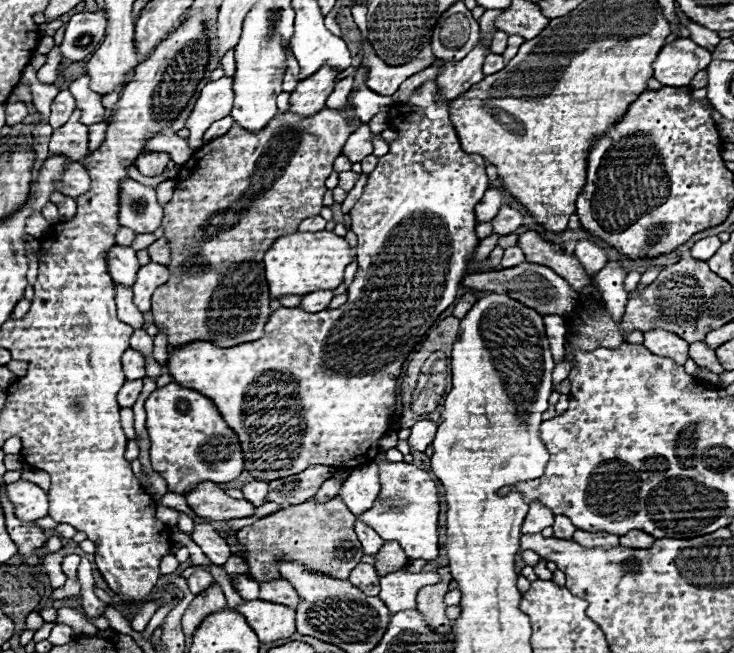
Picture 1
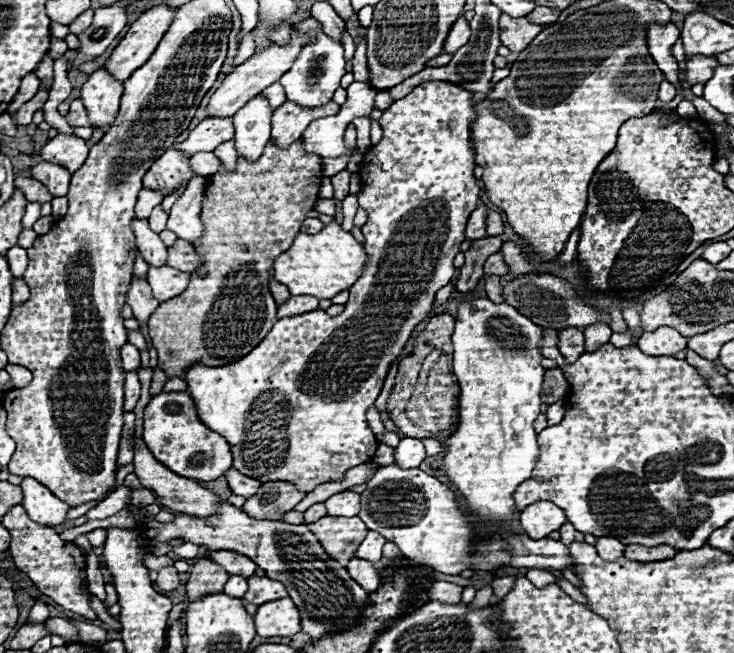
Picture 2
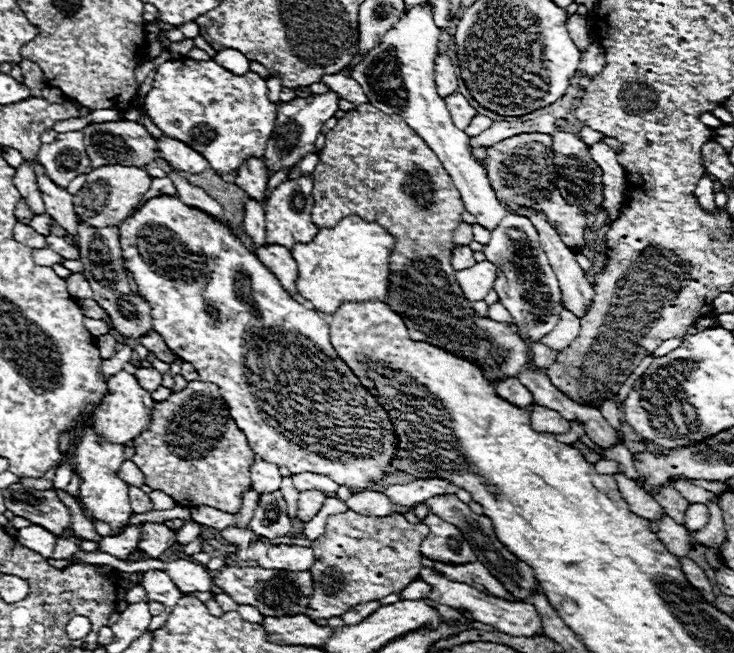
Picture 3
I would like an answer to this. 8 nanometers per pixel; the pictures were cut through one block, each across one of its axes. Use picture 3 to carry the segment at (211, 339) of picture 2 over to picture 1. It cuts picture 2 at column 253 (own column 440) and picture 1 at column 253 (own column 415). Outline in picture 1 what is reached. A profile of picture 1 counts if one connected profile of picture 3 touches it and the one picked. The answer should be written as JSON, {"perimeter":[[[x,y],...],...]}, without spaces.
{"perimeter":[[[356,90],[350,92],[348,96],[348,104],[344,106],[344,110],[334,110],[334,108],[322,108],[320,112],[316,112],[314,116],[302,118],[294,112],[282,112],[278,116],[274,116],[274,120],[270,120],[270,124],[258,132],[246,132],[246,128],[242,128],[238,122],[234,122],[234,126],[230,128],[230,132],[226,132],[224,136],[204,144],[202,148],[198,148],[192,158],[182,166],[178,178],[176,178],[176,188],[174,188],[174,196],[170,202],[166,202],[164,206],[164,218],[162,218],[162,228],[164,228],[164,236],[168,240],[168,248],[170,248],[170,264],[166,264],[166,268],[170,268],[170,280],[166,284],[162,284],[162,288],[156,288],[152,294],[152,314],[154,314],[154,324],[158,328],[164,328],[168,334],[168,344],[170,346],[184,346],[188,342],[196,342],[196,340],[210,340],[216,346],[236,346],[242,342],[252,342],[258,340],[264,334],[264,324],[270,316],[270,294],[268,294],[268,284],[264,278],[264,252],[272,246],[272,242],[278,236],[286,236],[290,232],[298,230],[298,224],[304,218],[312,218],[316,214],[320,214],[322,210],[322,196],[326,192],[326,178],[332,174],[332,164],[334,160],[342,154],[342,148],[348,140],[348,136],[362,124],[354,112],[354,106],[350,104],[352,94]]]}

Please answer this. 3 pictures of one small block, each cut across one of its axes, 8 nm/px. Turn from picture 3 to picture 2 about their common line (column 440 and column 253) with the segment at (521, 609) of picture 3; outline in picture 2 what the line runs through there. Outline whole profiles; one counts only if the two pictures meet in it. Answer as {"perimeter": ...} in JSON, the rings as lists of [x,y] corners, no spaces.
{"perimeter":[[[252,576],[248,580],[248,592],[244,594],[244,600],[248,600],[250,604],[266,604],[266,602],[272,602],[272,600],[280,600],[280,598],[286,598],[288,592],[284,588],[282,582],[276,582],[276,580],[270,580],[270,578],[260,578],[260,576]]]}

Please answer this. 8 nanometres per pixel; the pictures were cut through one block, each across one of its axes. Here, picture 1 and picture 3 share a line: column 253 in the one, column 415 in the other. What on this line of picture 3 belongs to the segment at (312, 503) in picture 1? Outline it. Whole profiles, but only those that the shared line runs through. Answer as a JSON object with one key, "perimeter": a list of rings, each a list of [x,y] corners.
{"perimeter":[[[352,510],[344,514],[334,514],[326,520],[324,534],[312,542],[314,550],[314,564],[310,568],[312,574],[312,596],[310,604],[306,608],[306,616],[310,620],[320,620],[320,618],[330,618],[330,616],[340,616],[348,612],[352,606],[370,602],[370,600],[380,600],[392,592],[400,592],[406,588],[412,580],[418,578],[418,572],[422,568],[420,564],[420,544],[428,536],[428,528],[424,524],[410,524],[402,514],[394,516],[360,516]]]}

